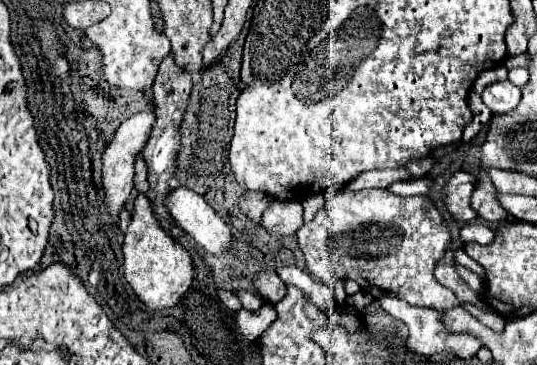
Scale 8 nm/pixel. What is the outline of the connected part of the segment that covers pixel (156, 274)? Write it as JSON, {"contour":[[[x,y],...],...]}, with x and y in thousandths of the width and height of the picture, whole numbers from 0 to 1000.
{"contour":[[[257,534],[250,551],[246,611],[231,638],[227,688],[231,688],[231,764],[276,847],[302,852],[328,841],[335,814],[354,792],[361,759],[358,704],[313,638],[298,627],[298,611],[283,584],[272,534]]]}

